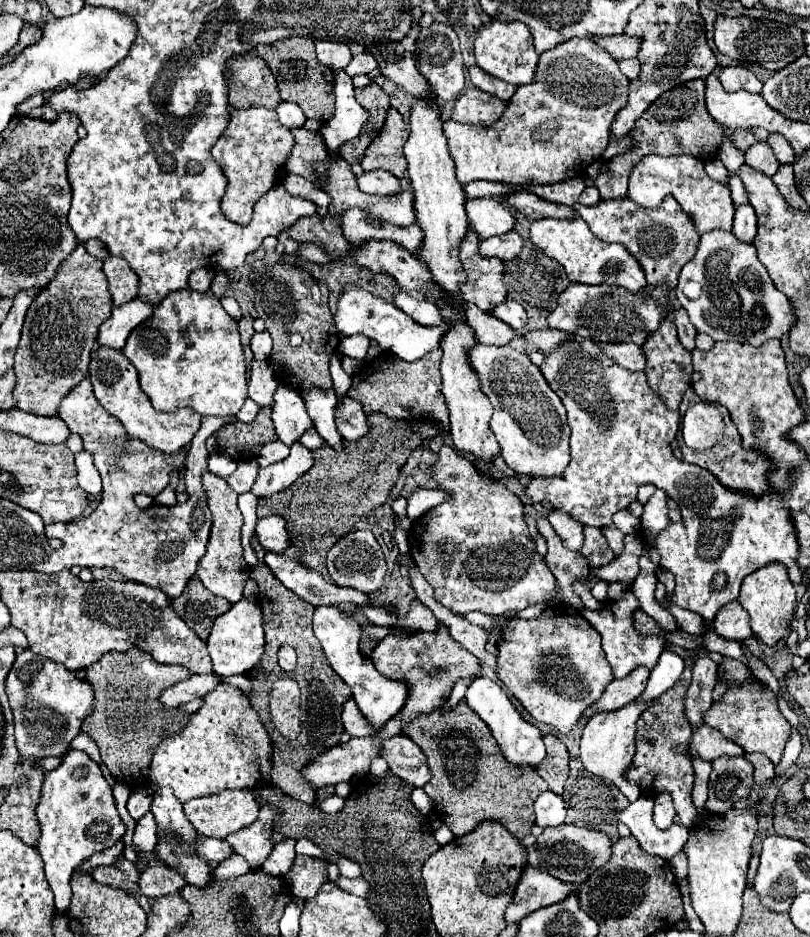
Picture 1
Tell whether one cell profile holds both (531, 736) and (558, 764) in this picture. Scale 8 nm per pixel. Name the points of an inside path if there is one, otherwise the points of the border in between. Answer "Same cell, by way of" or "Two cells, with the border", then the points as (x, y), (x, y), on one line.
Two cells, with the border (535, 767), (540, 762), (542, 762), (542, 760), (546, 757), (546, 754), (548, 754), (546, 752), (546, 745), (543, 741), (544, 735)

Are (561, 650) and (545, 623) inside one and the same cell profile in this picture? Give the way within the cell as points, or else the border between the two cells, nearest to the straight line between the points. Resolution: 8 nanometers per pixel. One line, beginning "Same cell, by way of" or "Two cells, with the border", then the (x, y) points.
Same cell, by way of (548, 639)

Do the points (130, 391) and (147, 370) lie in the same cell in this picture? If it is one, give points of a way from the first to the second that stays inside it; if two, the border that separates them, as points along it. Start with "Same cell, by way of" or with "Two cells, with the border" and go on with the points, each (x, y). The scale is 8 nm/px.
Two cells, with the border (122, 351), (122, 354), (126, 356), (130, 364), (136, 368), (140, 386), (157, 411), (175, 412), (189, 408), (203, 417)

